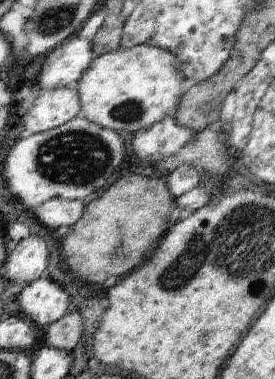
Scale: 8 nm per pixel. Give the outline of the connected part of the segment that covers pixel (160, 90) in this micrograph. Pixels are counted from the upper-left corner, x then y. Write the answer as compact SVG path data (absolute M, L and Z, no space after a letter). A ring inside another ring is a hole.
M141 44L131 49L120 47L95 57L74 87L79 94L82 117L118 133L120 131L135 133L148 128L156 121L174 115L181 99L178 95L181 83L185 79L180 71L180 62L171 52Z

